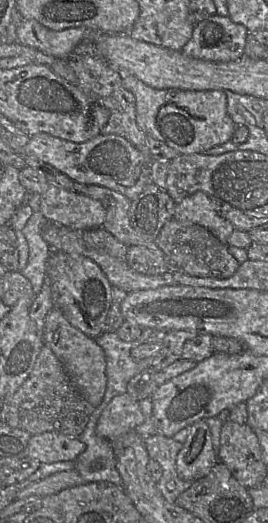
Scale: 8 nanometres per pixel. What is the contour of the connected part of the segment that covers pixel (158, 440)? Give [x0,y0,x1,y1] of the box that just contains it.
[143,435,194,504]

